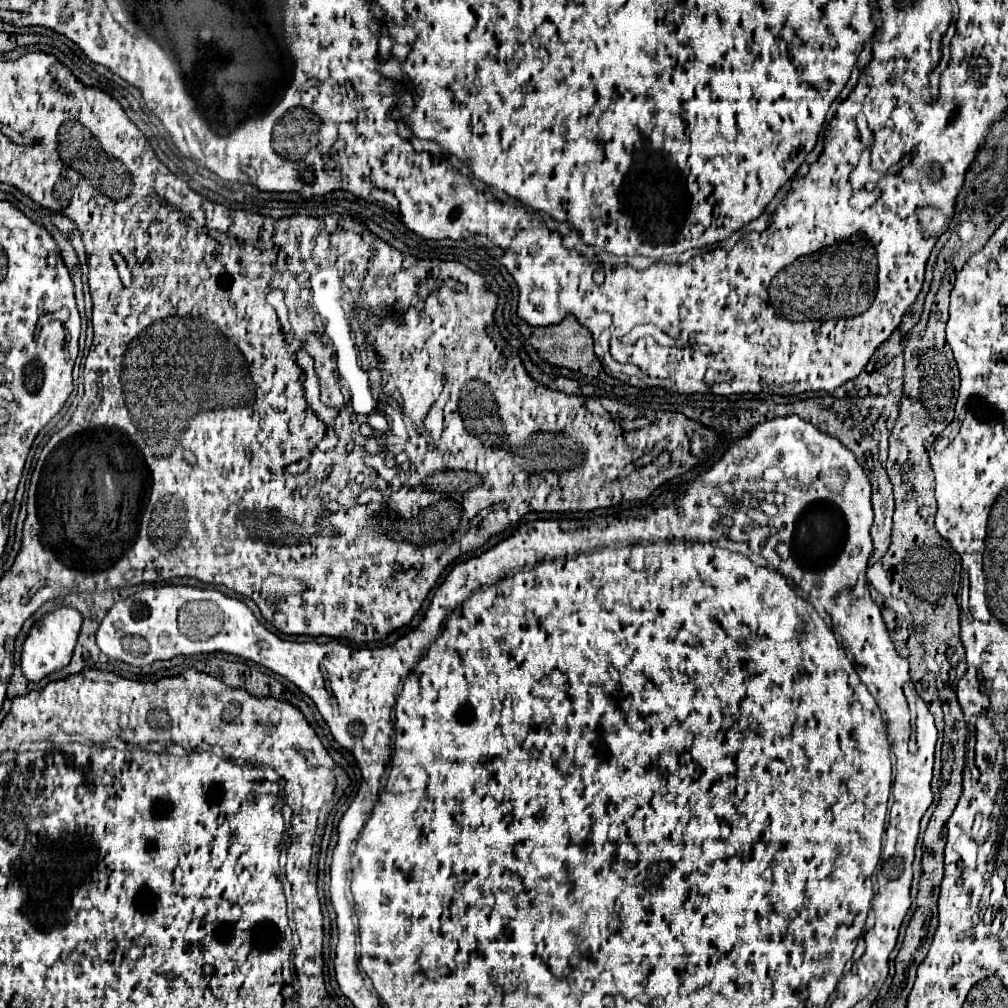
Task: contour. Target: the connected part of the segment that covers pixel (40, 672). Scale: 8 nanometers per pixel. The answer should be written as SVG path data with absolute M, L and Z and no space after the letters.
M58 607L52 613L46 613L30 631L24 651L22 651L22 671L26 679L30 681L40 681L46 675L66 667L72 659L72 651L76 647L76 639L82 627L82 613L74 607Z

